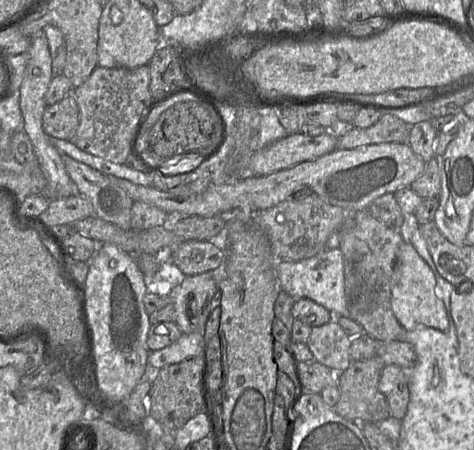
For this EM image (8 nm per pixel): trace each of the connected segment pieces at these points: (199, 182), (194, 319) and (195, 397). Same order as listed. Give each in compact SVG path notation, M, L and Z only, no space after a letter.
M207 161L190 172L164 175L158 170L151 175L152 187L178 196L200 196L211 184Z
M211 272L186 276L180 284L167 290L167 299L176 313L175 323L183 333L204 335L211 301L218 290Z
M199 355L161 369L150 368L148 415L152 416L164 431L175 432L192 417L202 412L200 376L203 359Z

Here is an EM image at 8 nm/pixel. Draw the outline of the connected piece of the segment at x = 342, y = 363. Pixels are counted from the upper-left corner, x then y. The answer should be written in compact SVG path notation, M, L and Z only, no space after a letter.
M335 319L327 324L312 327L306 344L314 356L314 360L335 373L345 371L352 363L351 338Z

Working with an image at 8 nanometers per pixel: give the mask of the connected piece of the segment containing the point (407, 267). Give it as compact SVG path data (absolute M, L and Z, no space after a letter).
M408 242L401 244L396 258L393 278L391 308L405 331L419 328L447 330L449 321L445 305L436 295L436 279L428 264Z

